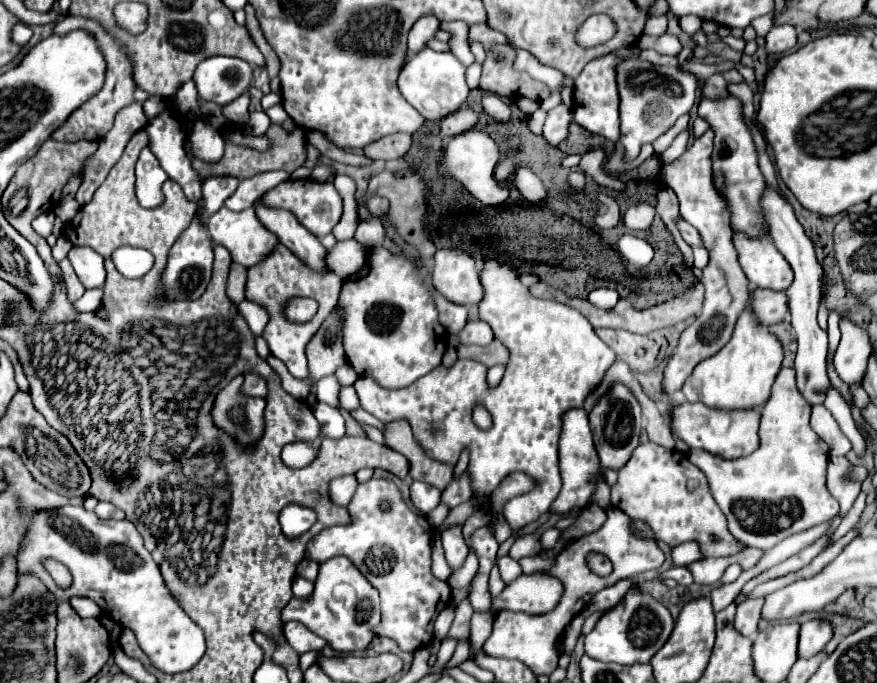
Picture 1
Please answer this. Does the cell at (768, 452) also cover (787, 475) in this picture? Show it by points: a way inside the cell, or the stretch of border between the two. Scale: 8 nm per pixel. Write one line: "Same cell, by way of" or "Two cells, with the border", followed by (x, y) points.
Same cell, by way of (772, 470)

